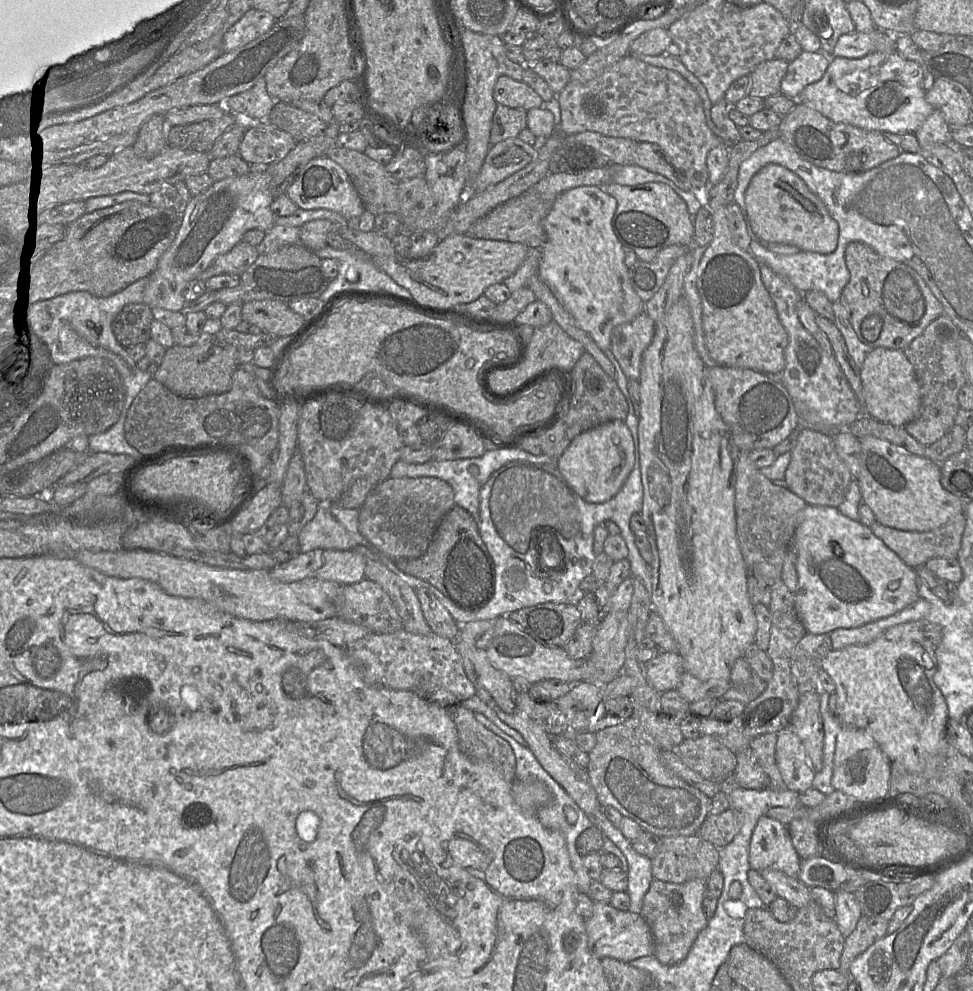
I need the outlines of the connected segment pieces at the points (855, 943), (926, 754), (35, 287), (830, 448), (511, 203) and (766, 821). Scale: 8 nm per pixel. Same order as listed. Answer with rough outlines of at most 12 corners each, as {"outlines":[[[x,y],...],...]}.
{"outlines":[[[862,915],[845,938],[838,969],[851,963],[878,939]],[[915,621],[832,649],[842,724],[922,773],[949,719]],[[128,201],[66,226],[14,294],[111,296],[148,277],[180,210]],[[801,428],[785,472],[808,505],[838,507],[852,475],[833,436]],[[531,187],[465,235],[541,249],[554,200]],[[762,815],[750,841],[751,869],[798,879],[802,859],[787,826]]]}

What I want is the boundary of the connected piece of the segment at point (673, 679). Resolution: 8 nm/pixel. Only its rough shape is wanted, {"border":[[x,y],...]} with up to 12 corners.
{"border":[[666,651],[645,662],[648,684],[675,690],[685,672],[680,654]]}

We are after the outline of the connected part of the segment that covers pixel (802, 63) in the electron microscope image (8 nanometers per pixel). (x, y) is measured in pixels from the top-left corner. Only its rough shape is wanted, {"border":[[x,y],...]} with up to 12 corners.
{"border":[[802,51],[789,62],[780,93],[798,99],[830,64],[823,52]]}

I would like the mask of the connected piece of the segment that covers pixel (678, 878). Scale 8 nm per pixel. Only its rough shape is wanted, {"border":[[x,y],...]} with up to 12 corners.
{"border":[[697,834],[663,837],[653,879],[707,881],[719,848]]}

